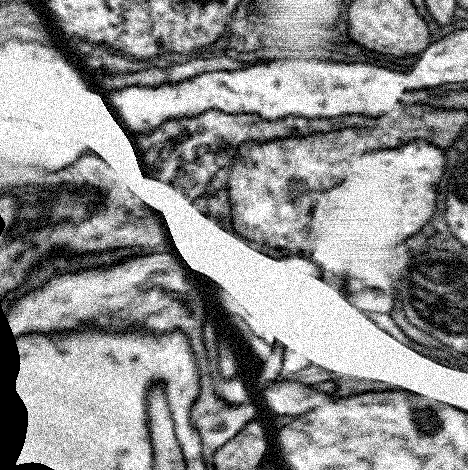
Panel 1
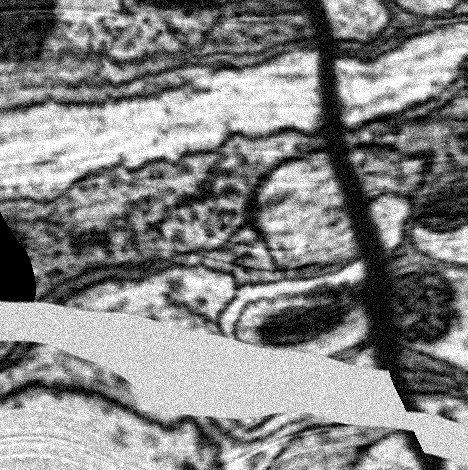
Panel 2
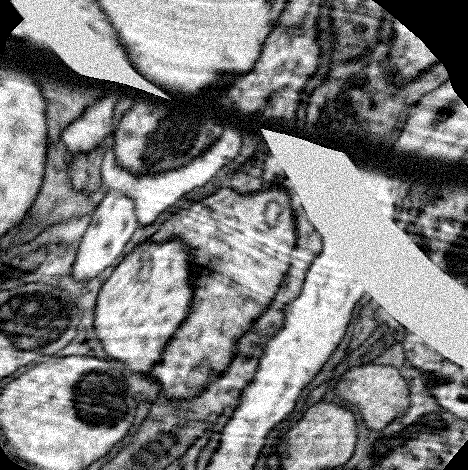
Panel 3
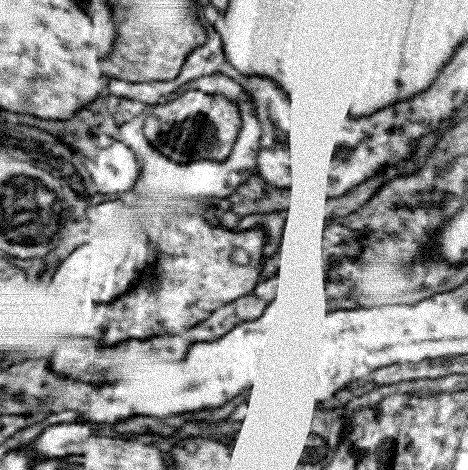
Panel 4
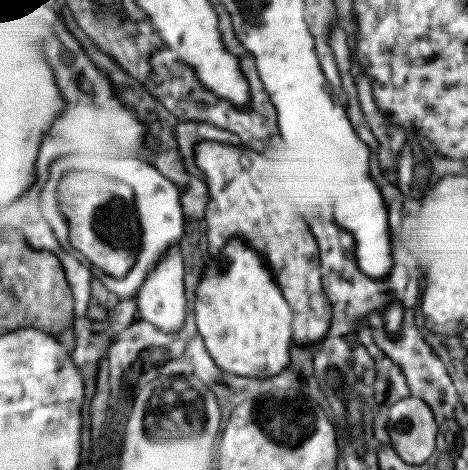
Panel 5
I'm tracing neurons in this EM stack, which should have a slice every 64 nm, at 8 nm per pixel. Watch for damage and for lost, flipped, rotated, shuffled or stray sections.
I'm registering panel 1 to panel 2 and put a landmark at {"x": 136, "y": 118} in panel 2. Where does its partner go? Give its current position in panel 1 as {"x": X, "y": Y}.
{"x": 122, "y": 101}

